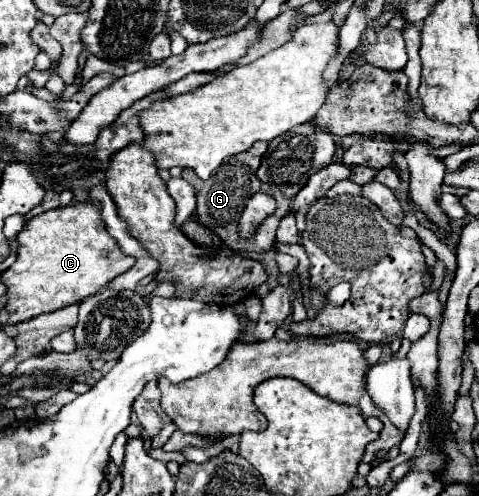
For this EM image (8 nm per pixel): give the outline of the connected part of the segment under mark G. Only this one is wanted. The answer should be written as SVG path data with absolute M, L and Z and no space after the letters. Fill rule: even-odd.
M255 143L251 149L243 151L243 153L237 153L233 157L229 157L221 167L217 167L211 177L207 181L199 179L193 169L183 169L183 179L187 183L191 183L195 187L195 195L197 195L197 209L195 209L195 221L207 229L211 229L213 233L217 233L223 241L223 245L227 249L231 249L233 253L249 253L249 251L255 251L255 253L265 253L269 249L273 249L273 243L275 243L275 231L277 231L277 221L283 217L285 211L291 209L289 205L289 199L281 195L281 191L273 189L271 185L263 185L253 171L257 171L259 163L261 163L261 157L267 149L267 143ZM257 191L265 191L269 195L273 195L277 199L277 209L273 215L269 215L255 231L253 237L249 239L243 239L237 231L237 223L239 223L239 217L245 209L245 199Z

